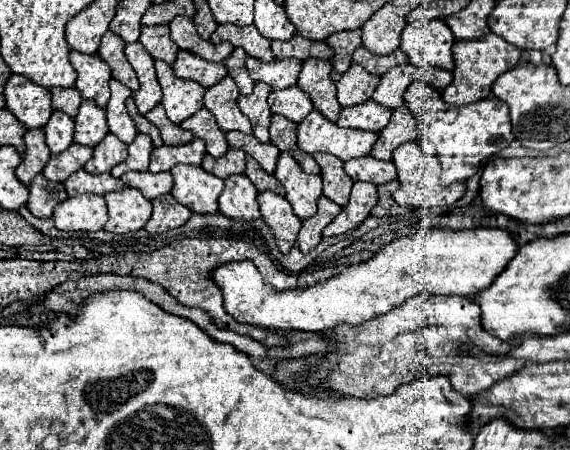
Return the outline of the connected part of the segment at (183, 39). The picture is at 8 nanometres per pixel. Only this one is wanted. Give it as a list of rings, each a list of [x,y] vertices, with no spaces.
[[[175,17],[169,23],[169,27],[171,27],[171,39],[177,43],[179,49],[185,49],[199,57],[205,57],[205,61],[225,61],[233,53],[231,43],[213,45],[211,41],[201,39],[189,17]]]

